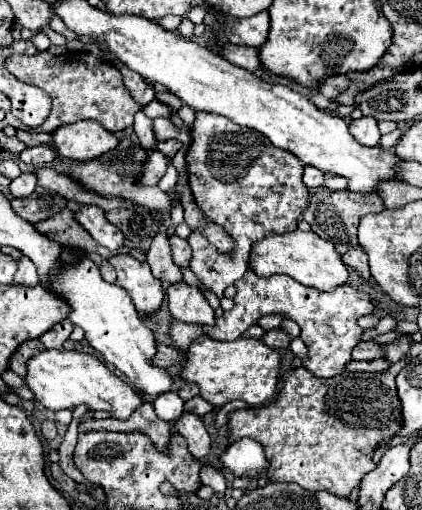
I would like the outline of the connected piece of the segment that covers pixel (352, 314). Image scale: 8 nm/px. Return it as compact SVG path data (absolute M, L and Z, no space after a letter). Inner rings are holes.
M251 269L243 275L243 279L235 281L235 305L231 311L217 317L215 325L187 324L173 321L169 335L179 349L189 349L190 344L199 336L207 334L219 341L235 341L239 339L251 325L255 325L263 315L283 313L293 319L301 327L301 339L309 349L309 357L303 365L315 377L335 377L345 371L345 363L351 361L351 351L359 343L363 329L357 325L357 319L373 313L373 303L365 291L359 291L351 285L343 285L331 293L323 293L311 287L293 281L293 277L273 275L273 277L257 277Z

